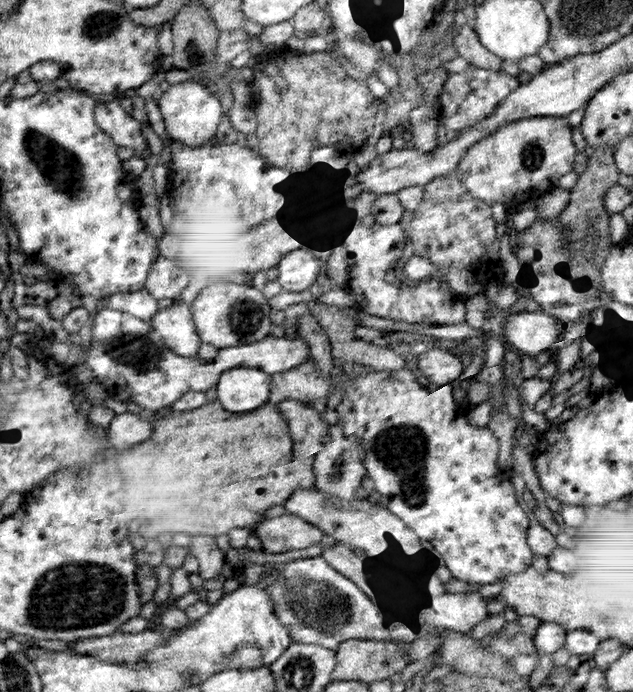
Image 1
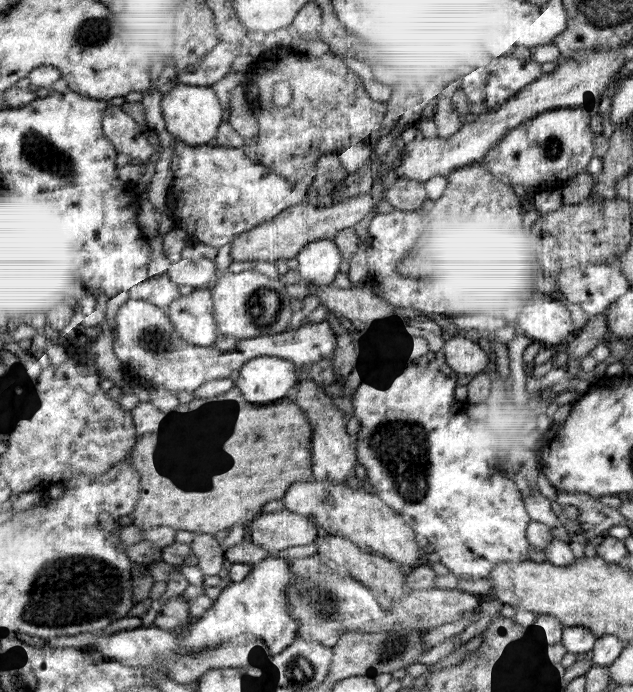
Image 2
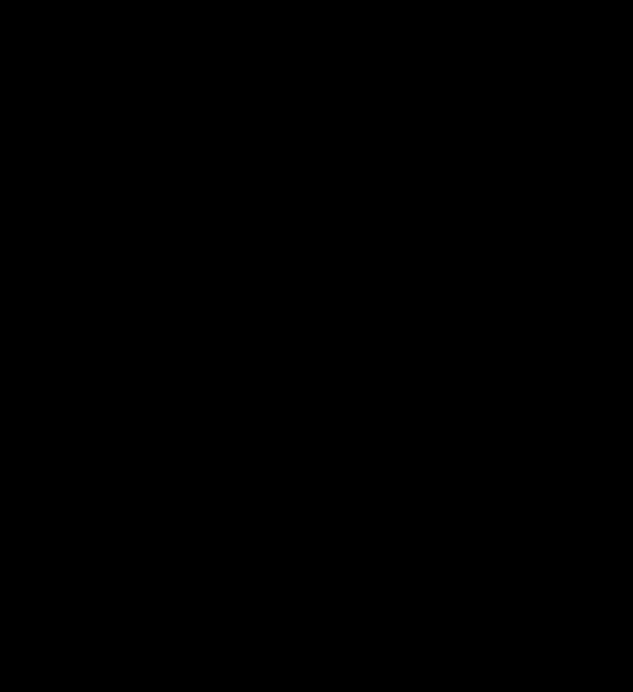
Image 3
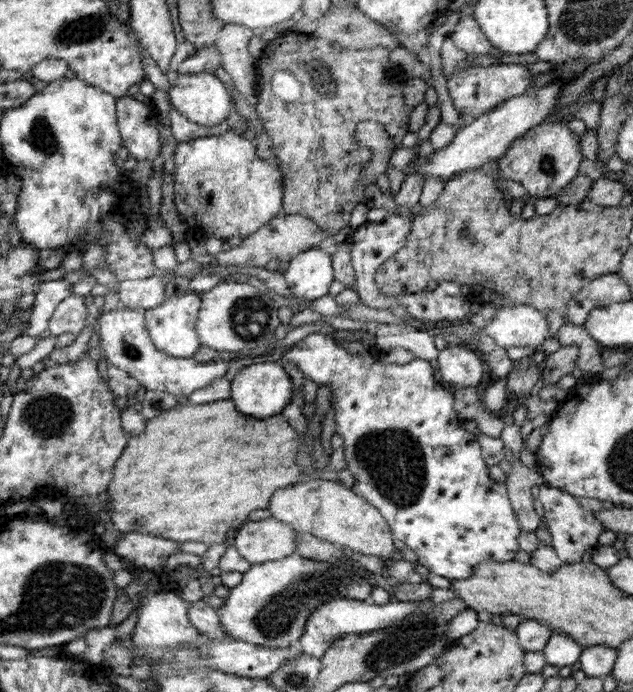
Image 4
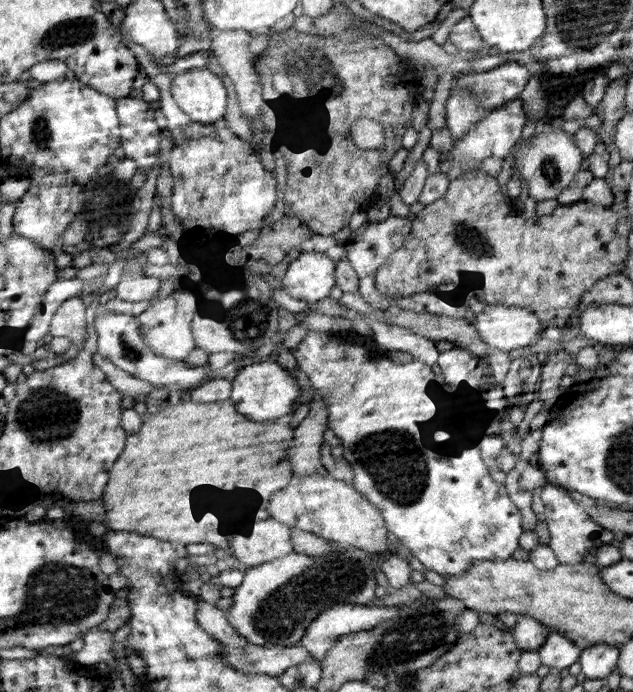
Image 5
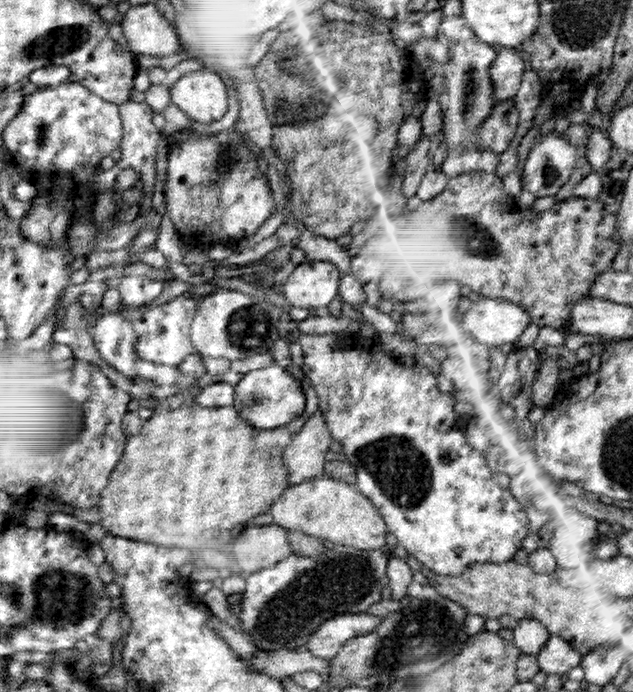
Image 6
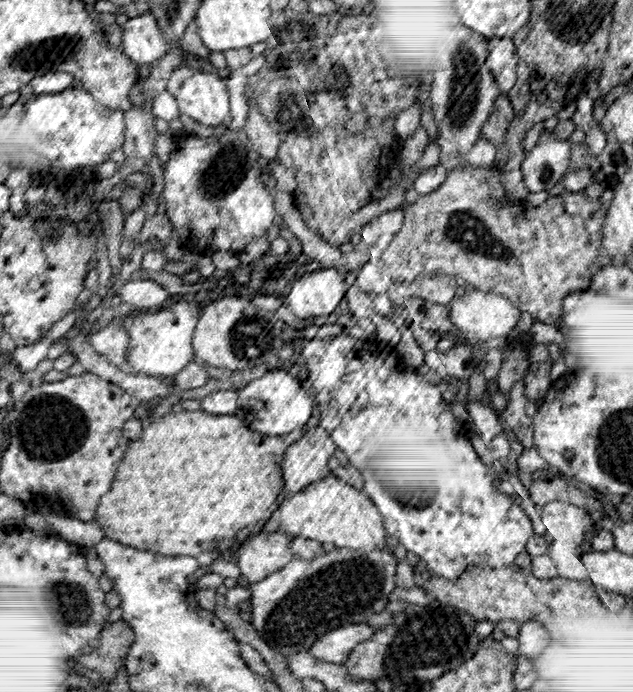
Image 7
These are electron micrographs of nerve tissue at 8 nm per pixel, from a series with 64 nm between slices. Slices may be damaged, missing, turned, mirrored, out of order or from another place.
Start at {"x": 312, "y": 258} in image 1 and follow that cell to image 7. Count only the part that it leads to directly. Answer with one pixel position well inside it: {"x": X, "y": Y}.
{"x": 318, "y": 294}

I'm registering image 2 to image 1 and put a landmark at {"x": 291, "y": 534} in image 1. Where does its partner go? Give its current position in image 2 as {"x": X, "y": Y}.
{"x": 290, "y": 529}

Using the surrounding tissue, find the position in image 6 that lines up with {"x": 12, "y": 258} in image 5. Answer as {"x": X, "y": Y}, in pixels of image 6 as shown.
{"x": 14, "y": 263}

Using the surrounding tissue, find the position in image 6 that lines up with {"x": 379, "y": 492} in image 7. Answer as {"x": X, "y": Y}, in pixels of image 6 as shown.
{"x": 374, "y": 486}

